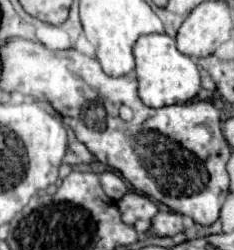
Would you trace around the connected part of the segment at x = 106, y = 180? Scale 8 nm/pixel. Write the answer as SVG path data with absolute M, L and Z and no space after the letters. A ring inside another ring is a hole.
M107 171L107 173L101 175L101 183L103 183L103 191L105 191L113 201L119 201L119 199L129 191L127 183L125 183L119 175L115 175L115 173L111 173L111 171Z

